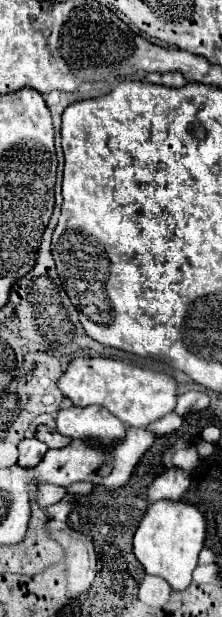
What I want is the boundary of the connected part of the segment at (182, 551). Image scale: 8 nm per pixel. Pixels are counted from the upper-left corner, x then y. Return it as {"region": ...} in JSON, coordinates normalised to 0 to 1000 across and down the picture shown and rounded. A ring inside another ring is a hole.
{"region":[[[712,810],[676,817],[604,865],[604,901],[649,924],[694,934],[730,934],[784,956],[829,956],[865,940],[892,898],[919,888],[928,840],[883,817],[820,810]]]}

